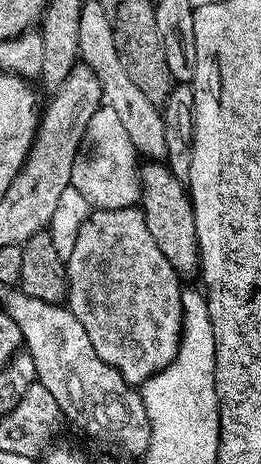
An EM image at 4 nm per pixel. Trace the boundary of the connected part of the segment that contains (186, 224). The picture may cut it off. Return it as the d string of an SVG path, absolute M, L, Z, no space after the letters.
M163 162L144 163L139 170L139 182L142 185L141 207L145 226L149 226L153 242L161 246L161 254L169 258L169 262L180 277L187 278L194 272L196 275L200 271L199 243L188 185L175 177Z

